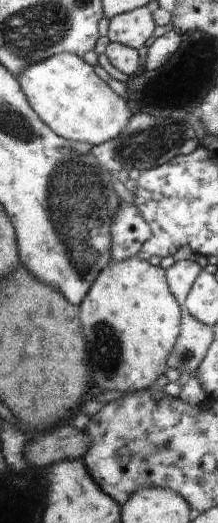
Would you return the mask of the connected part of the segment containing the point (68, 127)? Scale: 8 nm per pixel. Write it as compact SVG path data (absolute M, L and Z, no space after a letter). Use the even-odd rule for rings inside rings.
M61 53L45 61L33 63L16 77L27 97L31 109L46 123L53 133L73 141L83 141L93 146L119 137L131 121L131 109L124 99L95 73L94 67L82 57Z

